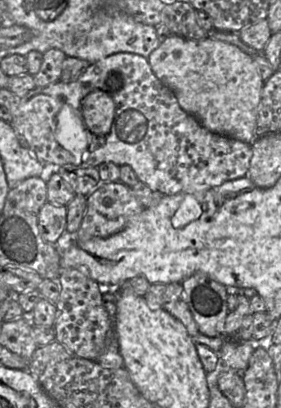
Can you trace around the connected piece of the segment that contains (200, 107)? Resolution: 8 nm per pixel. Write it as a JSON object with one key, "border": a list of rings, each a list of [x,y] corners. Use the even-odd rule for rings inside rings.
{"border":[[[171,35],[147,58],[155,76],[169,88],[181,108],[207,130],[252,145],[256,137],[257,110],[264,82],[253,58],[233,44],[212,37],[189,40]]]}

